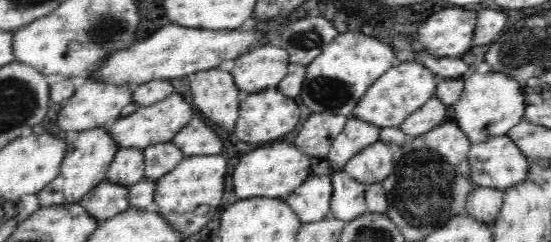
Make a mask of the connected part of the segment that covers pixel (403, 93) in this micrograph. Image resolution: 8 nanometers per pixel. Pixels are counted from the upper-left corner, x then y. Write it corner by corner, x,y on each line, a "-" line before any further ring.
419,61
396,63
369,86
351,114
379,128
400,127
406,117
432,99
436,92
435,80
436,75

